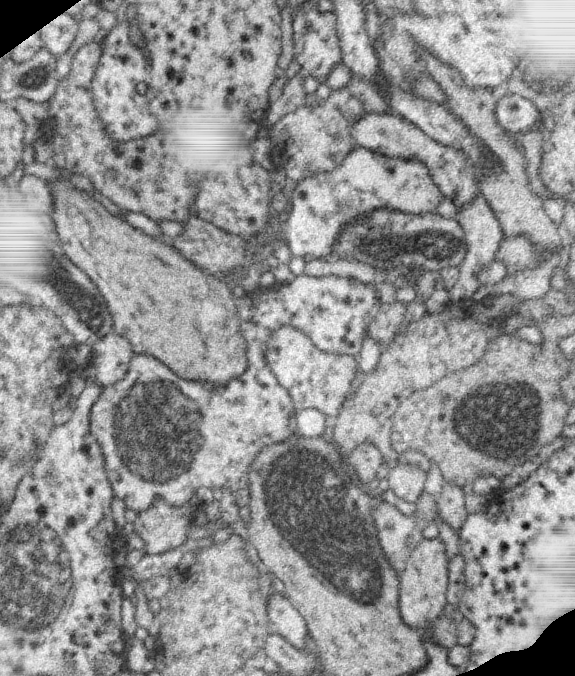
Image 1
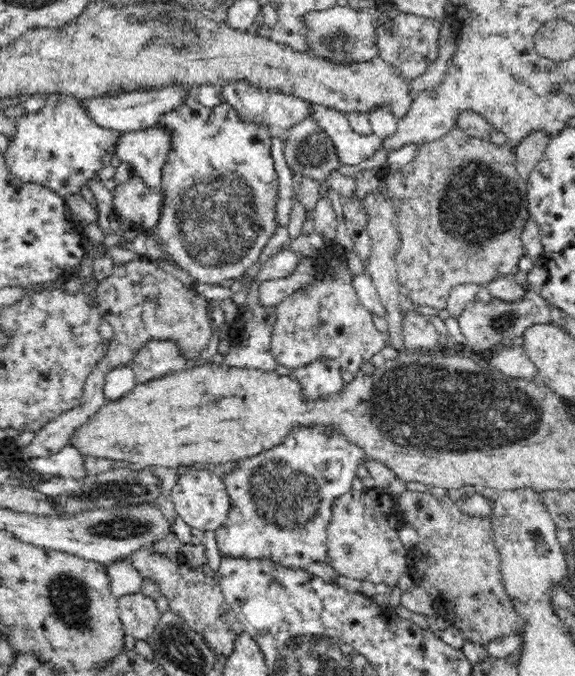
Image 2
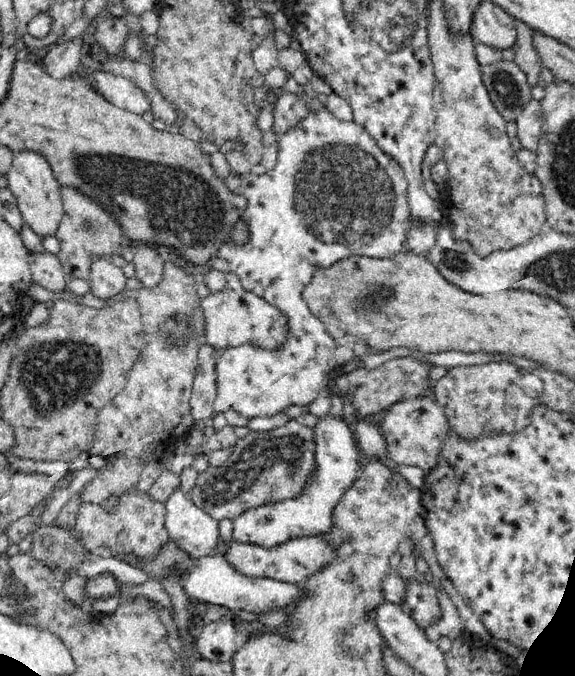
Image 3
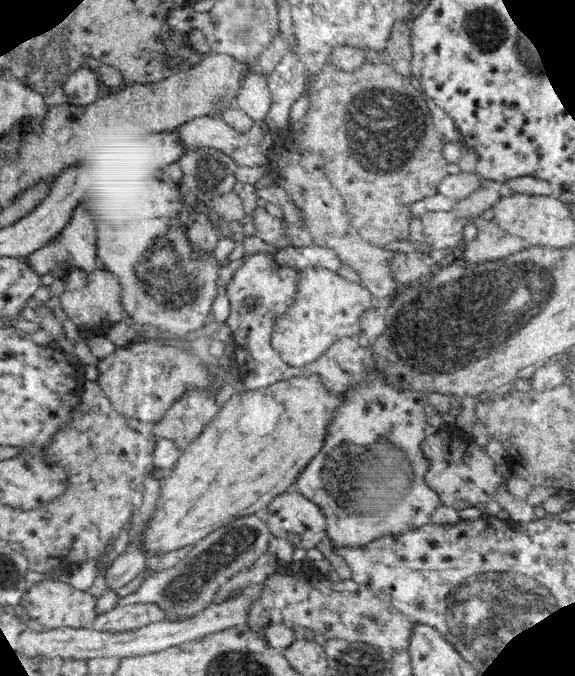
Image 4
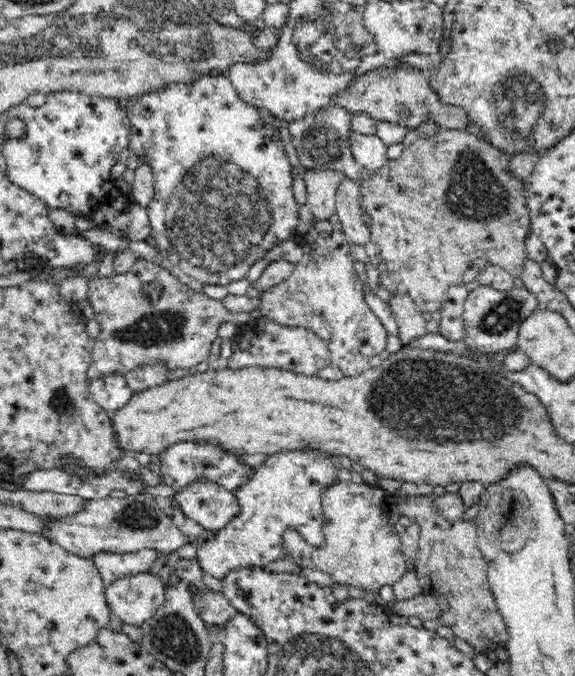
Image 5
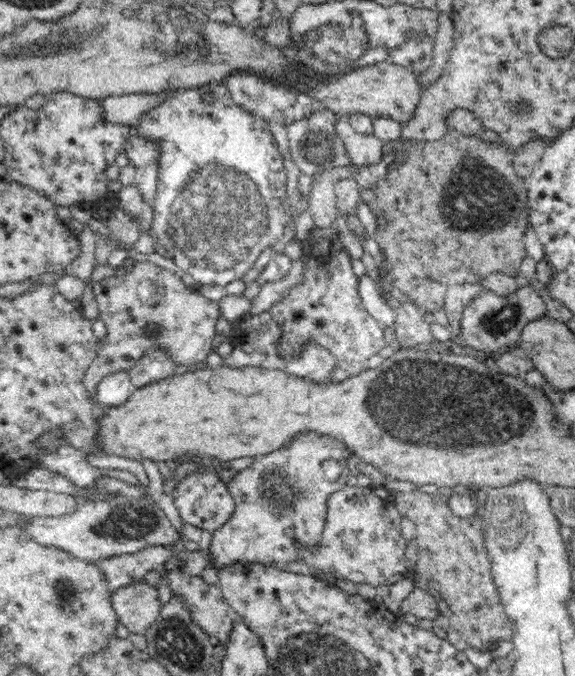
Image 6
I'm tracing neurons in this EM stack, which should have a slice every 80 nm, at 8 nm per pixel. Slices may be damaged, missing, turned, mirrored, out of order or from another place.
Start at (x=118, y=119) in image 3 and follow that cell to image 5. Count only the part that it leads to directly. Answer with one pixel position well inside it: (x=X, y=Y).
(x=423, y=416)

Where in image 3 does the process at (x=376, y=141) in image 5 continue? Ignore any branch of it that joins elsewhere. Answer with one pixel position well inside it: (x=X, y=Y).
(x=197, y=532)

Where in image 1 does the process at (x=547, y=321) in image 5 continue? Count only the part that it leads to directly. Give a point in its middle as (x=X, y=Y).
(x=423, y=586)

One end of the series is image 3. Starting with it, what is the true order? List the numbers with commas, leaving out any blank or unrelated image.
3, 1, 4, 2, 6, 5

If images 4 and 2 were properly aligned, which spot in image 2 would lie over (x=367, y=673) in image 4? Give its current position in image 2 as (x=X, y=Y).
(x=183, y=666)

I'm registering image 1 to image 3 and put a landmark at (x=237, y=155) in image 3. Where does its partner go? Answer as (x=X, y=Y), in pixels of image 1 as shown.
(x=229, y=521)

